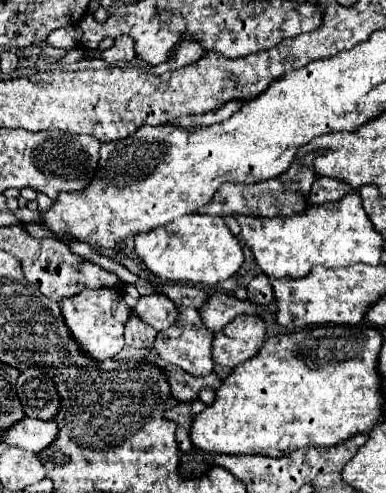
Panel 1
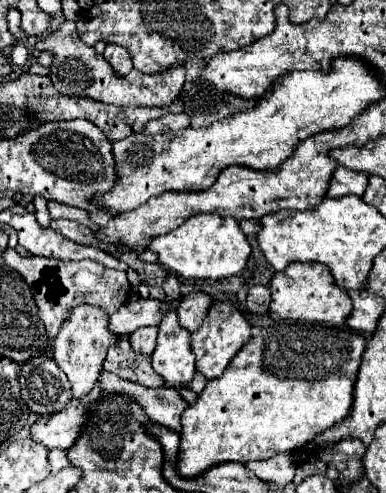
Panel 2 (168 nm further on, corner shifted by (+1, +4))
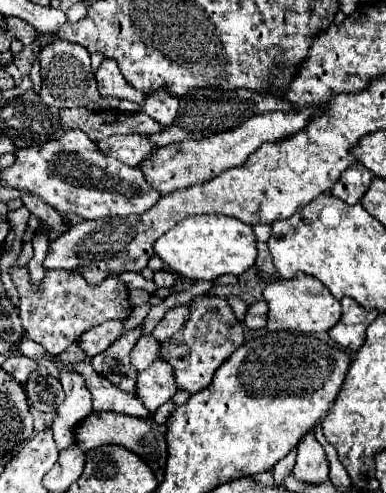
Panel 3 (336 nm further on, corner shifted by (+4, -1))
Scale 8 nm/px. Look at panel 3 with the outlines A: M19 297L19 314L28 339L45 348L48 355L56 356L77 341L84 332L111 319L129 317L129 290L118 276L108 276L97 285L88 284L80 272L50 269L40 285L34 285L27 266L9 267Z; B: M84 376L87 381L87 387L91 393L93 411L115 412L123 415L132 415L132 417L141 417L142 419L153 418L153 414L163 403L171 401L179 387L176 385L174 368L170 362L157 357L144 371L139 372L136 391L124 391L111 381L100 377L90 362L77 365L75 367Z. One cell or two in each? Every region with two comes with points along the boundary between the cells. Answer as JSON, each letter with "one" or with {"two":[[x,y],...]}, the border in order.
{"A":"one","B":{"two":[[136,392],[136,395],[152,414]]}}

